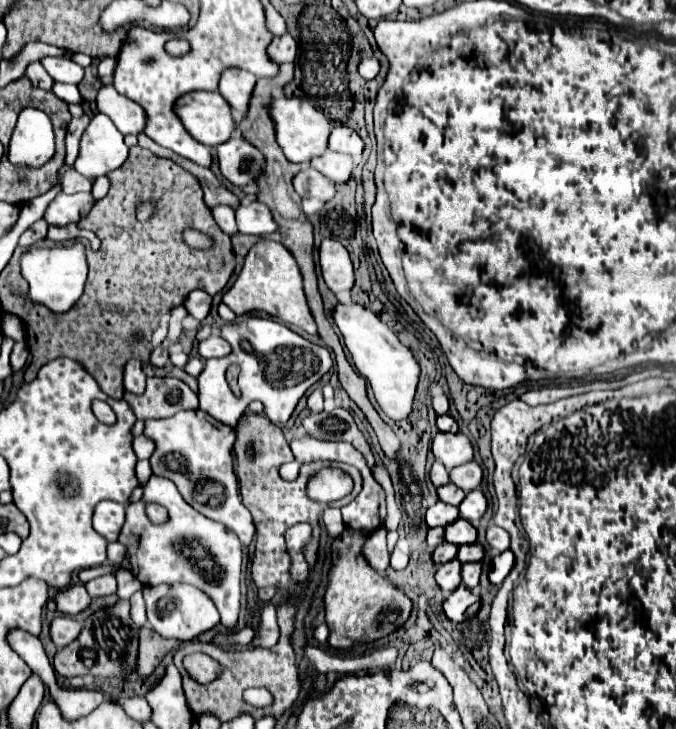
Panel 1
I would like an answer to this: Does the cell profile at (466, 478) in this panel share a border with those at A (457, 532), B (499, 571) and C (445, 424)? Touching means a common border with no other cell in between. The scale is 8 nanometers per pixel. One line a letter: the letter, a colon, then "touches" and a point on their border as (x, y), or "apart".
A: apart
B: apart
C: apart

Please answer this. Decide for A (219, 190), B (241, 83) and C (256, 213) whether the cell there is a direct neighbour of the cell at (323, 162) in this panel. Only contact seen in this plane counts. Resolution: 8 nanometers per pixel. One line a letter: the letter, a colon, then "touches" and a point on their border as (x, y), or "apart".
A: apart
B: apart
C: apart

